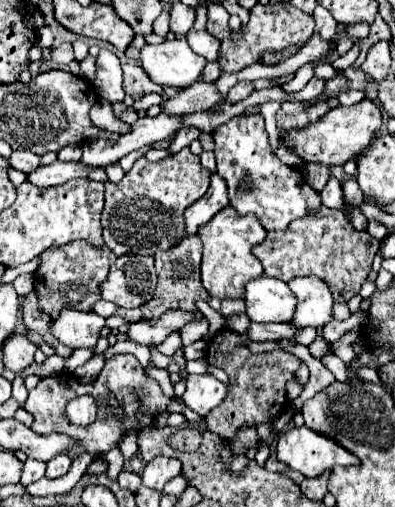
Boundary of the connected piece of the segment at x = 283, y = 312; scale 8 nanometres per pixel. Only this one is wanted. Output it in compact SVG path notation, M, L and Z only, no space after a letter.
M259 277L245 285L247 317L255 323L283 323L295 315L295 295L285 281Z

